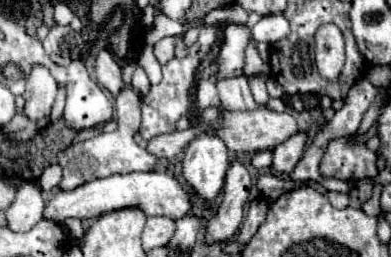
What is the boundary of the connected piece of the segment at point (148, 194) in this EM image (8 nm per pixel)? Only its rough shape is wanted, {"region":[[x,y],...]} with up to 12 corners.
{"region":[[165,172],[115,174],[57,192],[43,218],[139,206],[179,220],[195,194]]}

